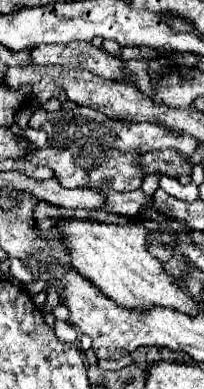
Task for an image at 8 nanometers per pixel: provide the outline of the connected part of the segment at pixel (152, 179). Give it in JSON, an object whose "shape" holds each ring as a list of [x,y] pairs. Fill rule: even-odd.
{"shape":[[[152,173],[144,177],[141,189],[146,193],[146,195],[153,196],[154,193],[159,188],[159,177],[160,173]]]}

